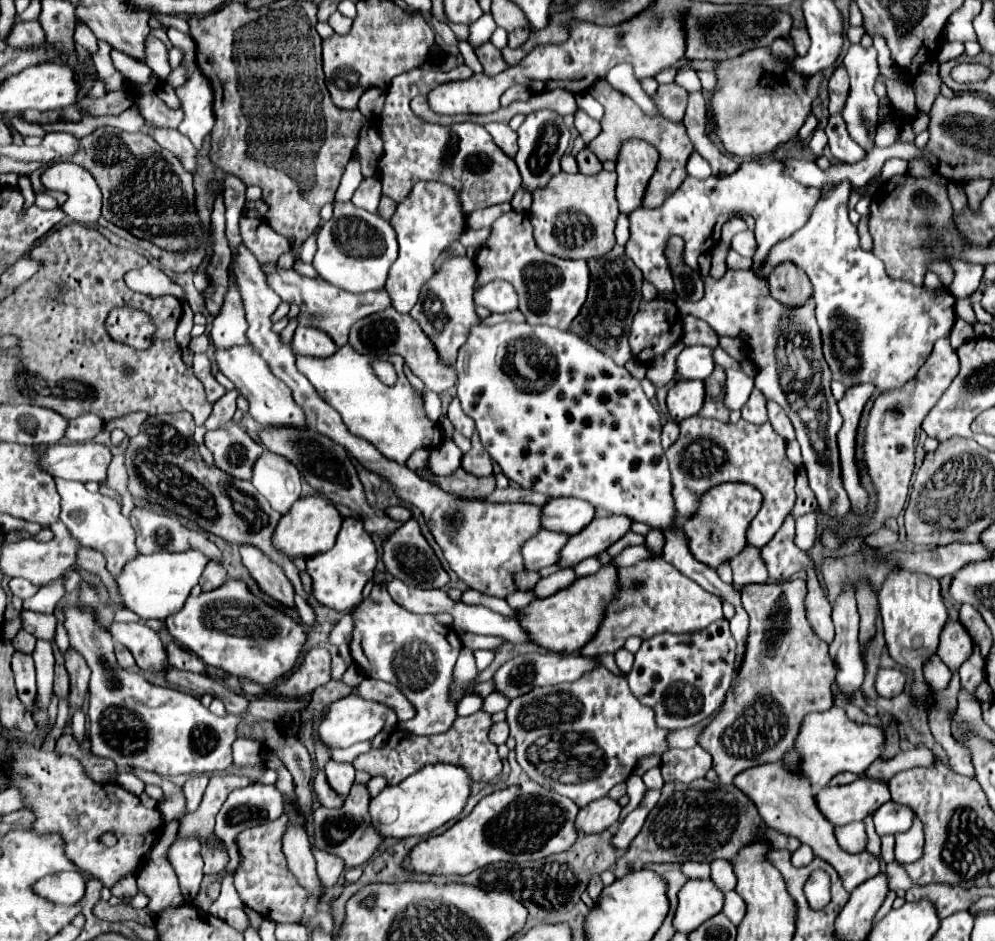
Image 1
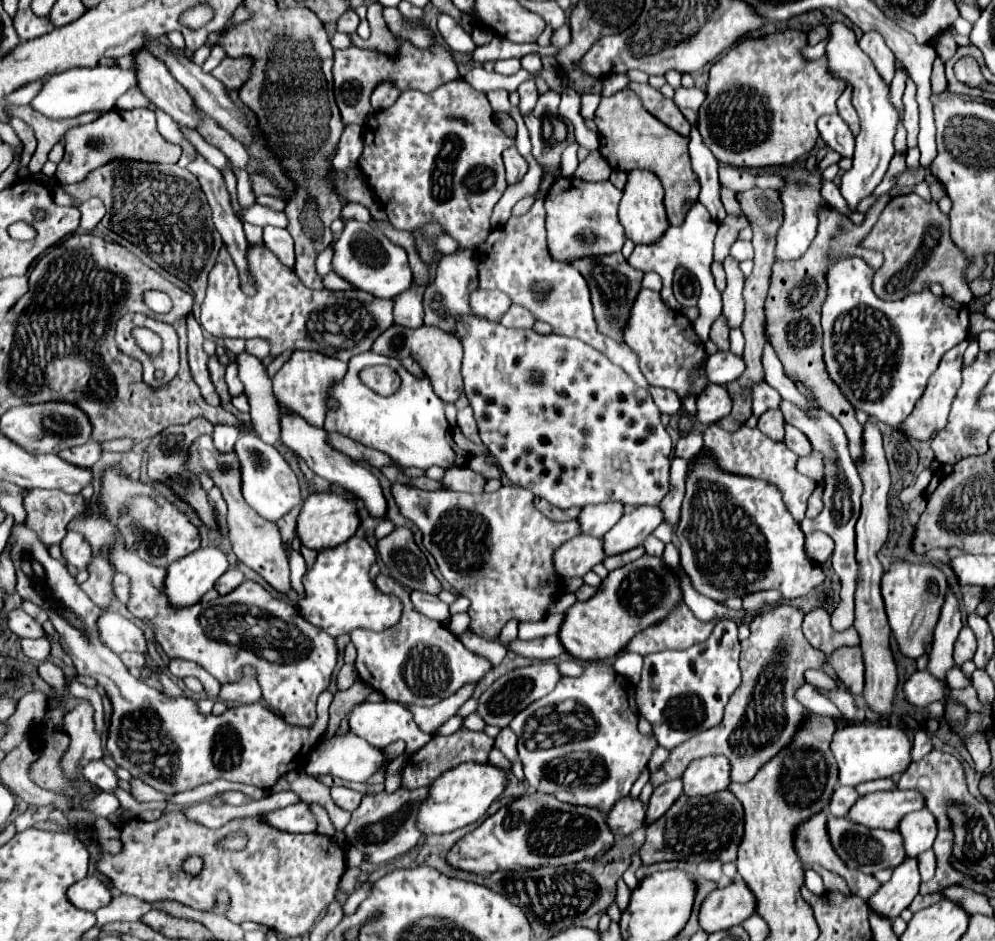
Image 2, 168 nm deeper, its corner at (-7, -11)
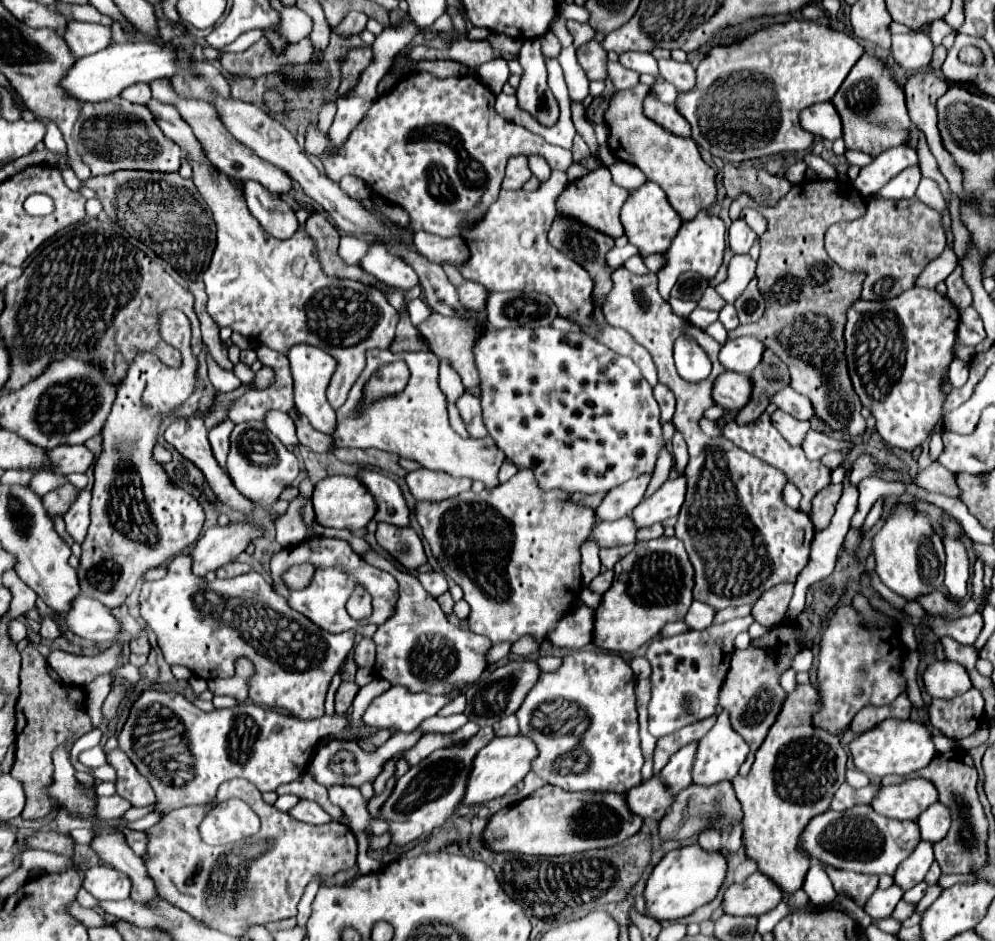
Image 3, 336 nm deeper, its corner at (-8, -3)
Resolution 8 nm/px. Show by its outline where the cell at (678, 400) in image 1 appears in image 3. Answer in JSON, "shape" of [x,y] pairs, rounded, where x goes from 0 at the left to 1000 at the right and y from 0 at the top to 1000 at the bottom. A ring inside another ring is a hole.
{"shape":[[[729,394],[719,405],[717,424],[719,424],[719,428],[723,433],[741,439],[741,437],[745,437],[753,428],[755,413],[757,413],[757,407],[755,407],[753,399]]]}

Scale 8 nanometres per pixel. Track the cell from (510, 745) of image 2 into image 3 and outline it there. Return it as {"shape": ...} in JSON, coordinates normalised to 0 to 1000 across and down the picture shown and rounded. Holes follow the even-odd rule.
{"shape":[[[518,760],[506,762],[504,766],[499,766],[499,770],[495,770],[495,775],[497,775],[497,781],[516,781],[516,779],[522,779],[520,762]]]}

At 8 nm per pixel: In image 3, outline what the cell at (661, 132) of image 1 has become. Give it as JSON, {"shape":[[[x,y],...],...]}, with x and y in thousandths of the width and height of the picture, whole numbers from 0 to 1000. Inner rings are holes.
{"shape":[[[642,88],[636,95],[620,97],[608,126],[612,131],[612,158],[618,167],[626,169],[628,173],[638,173],[650,192],[660,194],[674,220],[690,235],[696,233],[705,222],[717,222],[721,216],[721,199],[719,199],[719,180],[715,180],[703,165],[701,154],[696,148],[676,146],[676,141],[668,141],[656,129],[646,122],[646,105],[652,99],[652,92]]]}

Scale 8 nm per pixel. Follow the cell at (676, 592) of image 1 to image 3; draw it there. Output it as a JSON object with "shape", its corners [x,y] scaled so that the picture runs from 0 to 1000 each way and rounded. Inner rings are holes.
{"shape":[[[678,660],[678,662],[672,662],[668,664],[668,668],[664,671],[666,677],[676,677],[676,675],[682,675],[682,673],[688,673],[692,671],[692,666],[688,664],[688,660]]]}

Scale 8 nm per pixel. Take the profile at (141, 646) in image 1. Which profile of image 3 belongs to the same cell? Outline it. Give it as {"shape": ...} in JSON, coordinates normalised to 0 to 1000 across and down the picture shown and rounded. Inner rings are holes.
{"shape":[[[77,632],[71,639],[63,662],[73,675],[95,683],[112,683],[122,666],[122,662],[112,654],[110,647],[106,647],[106,643],[85,632]]]}

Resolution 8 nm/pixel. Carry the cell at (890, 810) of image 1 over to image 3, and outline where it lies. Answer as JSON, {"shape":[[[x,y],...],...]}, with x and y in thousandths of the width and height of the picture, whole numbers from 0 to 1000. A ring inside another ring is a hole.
{"shape":[[[938,853],[930,864],[926,864],[922,875],[926,879],[926,892],[942,896],[956,879],[956,862],[948,853]]]}

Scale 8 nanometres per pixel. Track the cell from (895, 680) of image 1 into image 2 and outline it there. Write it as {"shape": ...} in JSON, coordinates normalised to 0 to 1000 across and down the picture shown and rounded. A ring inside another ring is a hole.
{"shape":[[[921,713],[907,730],[911,745],[921,751],[931,751],[937,745],[945,745],[949,732],[951,730],[941,724],[941,719],[937,719],[933,713]]]}

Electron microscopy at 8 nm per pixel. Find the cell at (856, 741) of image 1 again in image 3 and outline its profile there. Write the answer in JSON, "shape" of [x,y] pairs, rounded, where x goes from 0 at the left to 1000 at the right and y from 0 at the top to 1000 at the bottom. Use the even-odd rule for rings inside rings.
{"shape":[[[889,764],[881,773],[873,775],[865,783],[855,787],[855,802],[857,811],[869,824],[889,826],[889,824],[916,824],[930,813],[934,813],[944,800],[938,792],[938,779],[926,766],[906,766],[906,764]]]}

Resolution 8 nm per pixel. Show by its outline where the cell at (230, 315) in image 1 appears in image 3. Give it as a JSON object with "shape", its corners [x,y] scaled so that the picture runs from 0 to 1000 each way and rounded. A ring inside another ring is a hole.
{"shape":[[[270,439],[270,443],[266,443],[266,452],[268,456],[278,462],[282,467],[282,471],[286,475],[294,475],[298,473],[298,462],[296,462],[296,452],[294,452],[294,445],[288,441],[288,439]]]}

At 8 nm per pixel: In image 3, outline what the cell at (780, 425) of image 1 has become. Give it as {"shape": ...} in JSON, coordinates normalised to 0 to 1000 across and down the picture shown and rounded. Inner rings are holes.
{"shape":[[[815,456],[807,469],[807,479],[815,490],[823,490],[827,484],[835,479],[849,479],[849,477],[853,479],[857,477],[857,471],[853,467],[849,469],[845,464],[837,464],[819,456]]]}

